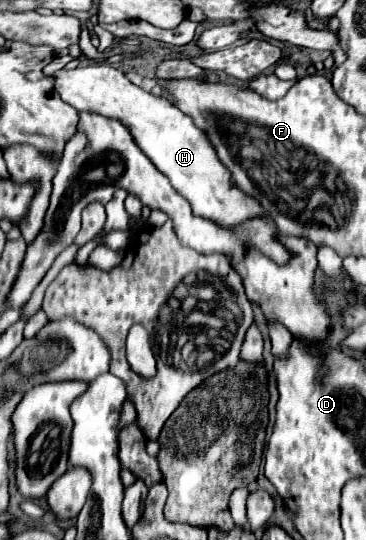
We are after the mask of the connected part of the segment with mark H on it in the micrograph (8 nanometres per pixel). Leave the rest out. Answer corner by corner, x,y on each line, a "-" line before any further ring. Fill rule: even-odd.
107,64
77,66
71,70
57,70
51,74
55,78
55,90
61,98
71,104
77,112
93,112
107,118
115,118
129,126
141,152
163,172
173,188
191,204
195,216
209,218
221,226
239,226
251,218
263,216
261,204
235,188
231,172
219,162
213,146
207,142
203,132
193,126
193,120
179,112
169,100
155,98
153,94
131,84
125,74

